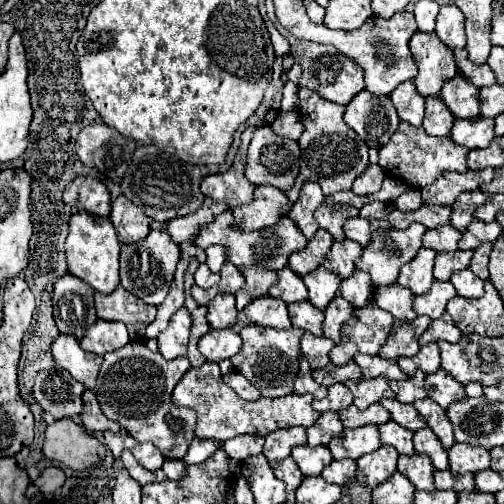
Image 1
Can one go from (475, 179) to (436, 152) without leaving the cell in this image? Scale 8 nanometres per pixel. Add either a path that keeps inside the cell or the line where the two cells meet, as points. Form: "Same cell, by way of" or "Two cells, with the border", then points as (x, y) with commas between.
Two cells, with the border (421, 189), (435, 182), (436, 178), (440, 177), (440, 174), (447, 171), (462, 173), (468, 170)

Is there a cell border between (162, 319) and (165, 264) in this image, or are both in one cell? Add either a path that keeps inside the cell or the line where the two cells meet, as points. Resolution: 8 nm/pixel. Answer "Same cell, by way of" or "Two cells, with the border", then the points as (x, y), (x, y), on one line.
Two cells, with the border (157, 307), (164, 302), (168, 295), (180, 254)

